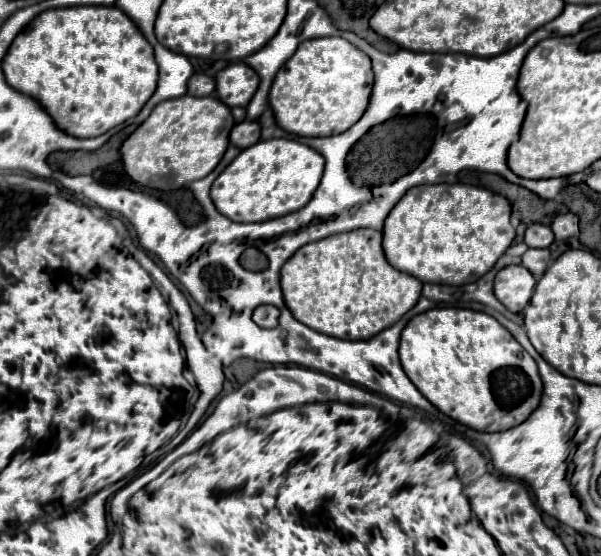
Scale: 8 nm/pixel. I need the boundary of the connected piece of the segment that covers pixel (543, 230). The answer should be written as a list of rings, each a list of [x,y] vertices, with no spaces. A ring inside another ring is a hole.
[[[529,224],[525,230],[525,238],[523,242],[529,248],[549,248],[549,244],[553,242],[553,232],[549,226],[543,224]]]

